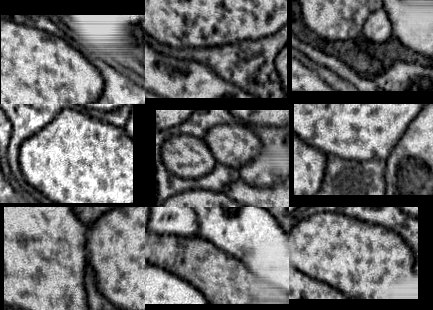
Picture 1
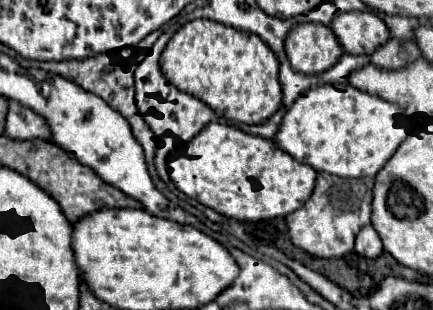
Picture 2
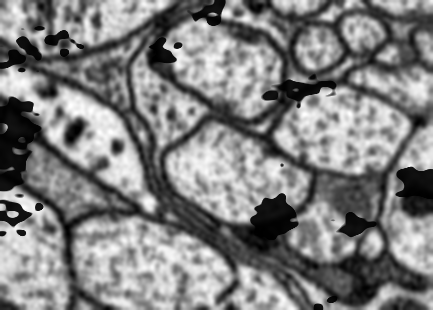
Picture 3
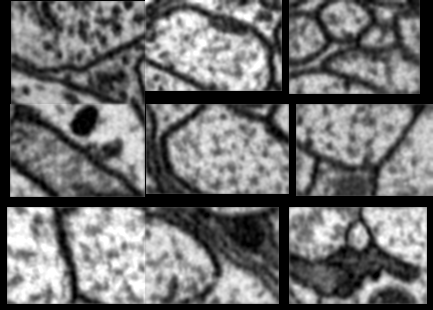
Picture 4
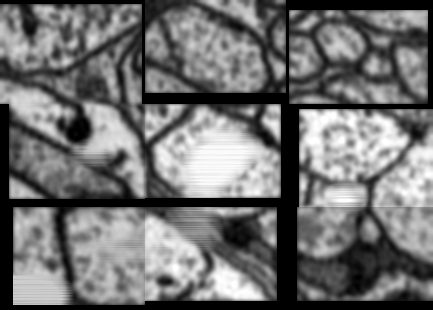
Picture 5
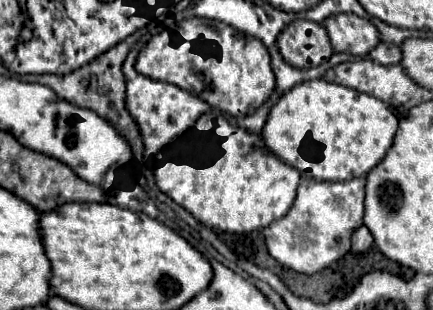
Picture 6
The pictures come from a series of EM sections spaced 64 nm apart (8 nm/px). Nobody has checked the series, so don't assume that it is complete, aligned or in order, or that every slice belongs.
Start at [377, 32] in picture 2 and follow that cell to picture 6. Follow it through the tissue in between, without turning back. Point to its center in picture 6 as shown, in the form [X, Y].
[350, 35]

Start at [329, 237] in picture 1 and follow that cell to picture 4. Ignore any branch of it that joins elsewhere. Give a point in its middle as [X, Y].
[227, 60]

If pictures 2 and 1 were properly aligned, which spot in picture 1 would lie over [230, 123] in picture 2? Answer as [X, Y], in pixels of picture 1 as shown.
[80, 109]

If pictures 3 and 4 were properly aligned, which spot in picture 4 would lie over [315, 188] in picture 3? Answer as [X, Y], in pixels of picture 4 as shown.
[321, 174]

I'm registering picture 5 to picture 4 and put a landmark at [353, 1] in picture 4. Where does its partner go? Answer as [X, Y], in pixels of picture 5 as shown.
[352, 26]

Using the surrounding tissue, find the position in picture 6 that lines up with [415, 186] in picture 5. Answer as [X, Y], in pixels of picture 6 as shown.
[415, 181]

